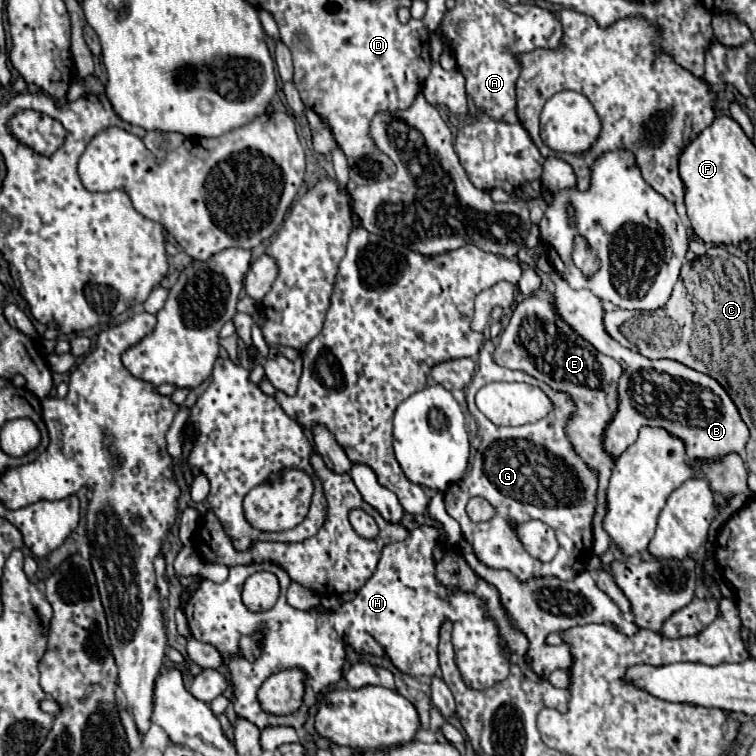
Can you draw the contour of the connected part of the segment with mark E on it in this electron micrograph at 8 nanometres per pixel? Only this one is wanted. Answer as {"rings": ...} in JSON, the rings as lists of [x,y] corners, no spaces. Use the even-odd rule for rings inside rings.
{"rings":[[[551,291],[545,295],[535,295],[531,299],[525,299],[517,305],[517,309],[511,315],[509,325],[499,335],[497,349],[495,349],[495,361],[503,367],[523,371],[547,383],[555,391],[565,391],[573,399],[575,413],[565,423],[565,433],[575,453],[585,461],[585,465],[591,471],[597,473],[599,487],[595,495],[597,507],[595,507],[595,517],[593,517],[593,553],[603,555],[611,545],[611,539],[603,531],[601,521],[607,511],[605,491],[607,491],[607,483],[609,483],[611,469],[615,463],[603,451],[601,437],[603,437],[603,427],[607,427],[607,419],[615,415],[615,407],[617,407],[615,387],[617,387],[619,375],[623,373],[621,365],[615,359],[603,353],[597,353],[595,347],[591,347],[591,343],[587,343],[573,327],[569,327],[559,317],[557,307],[555,307],[555,297]]]}

